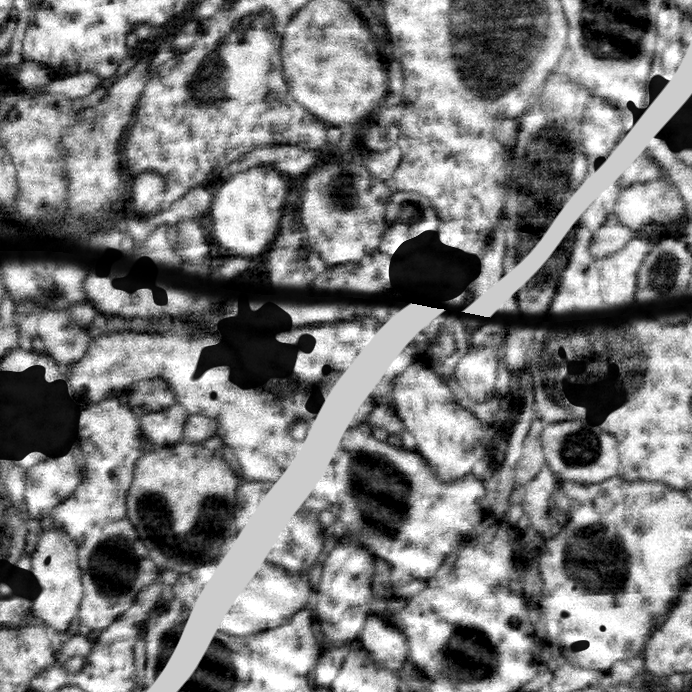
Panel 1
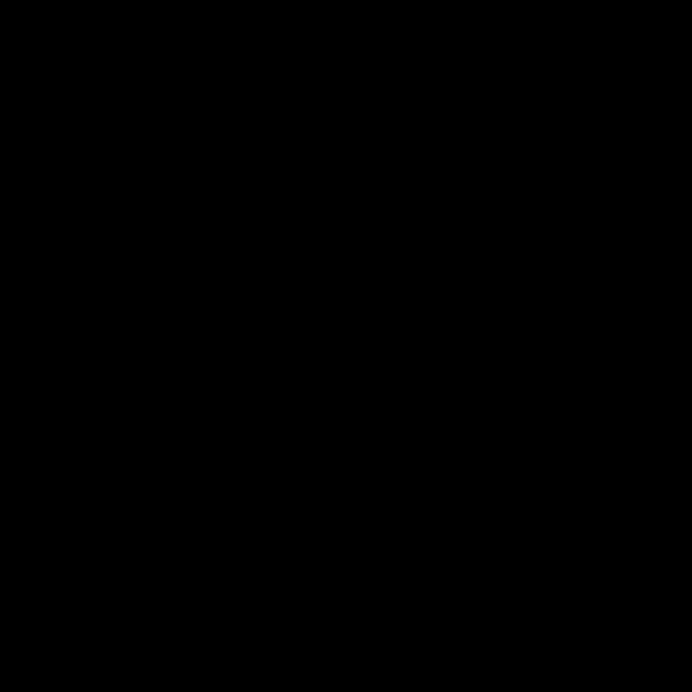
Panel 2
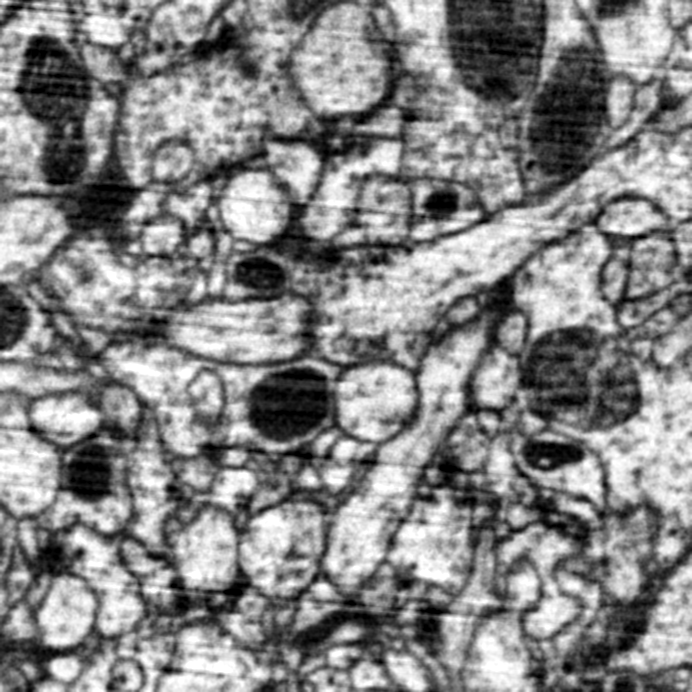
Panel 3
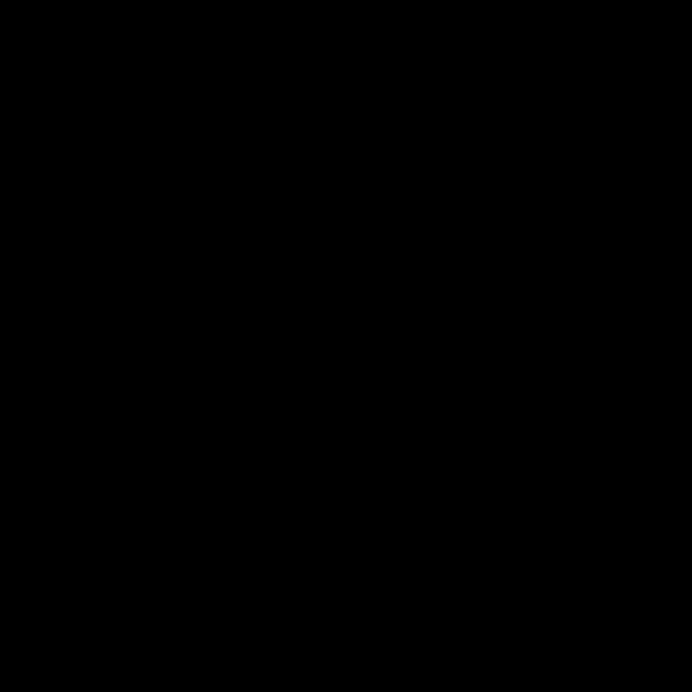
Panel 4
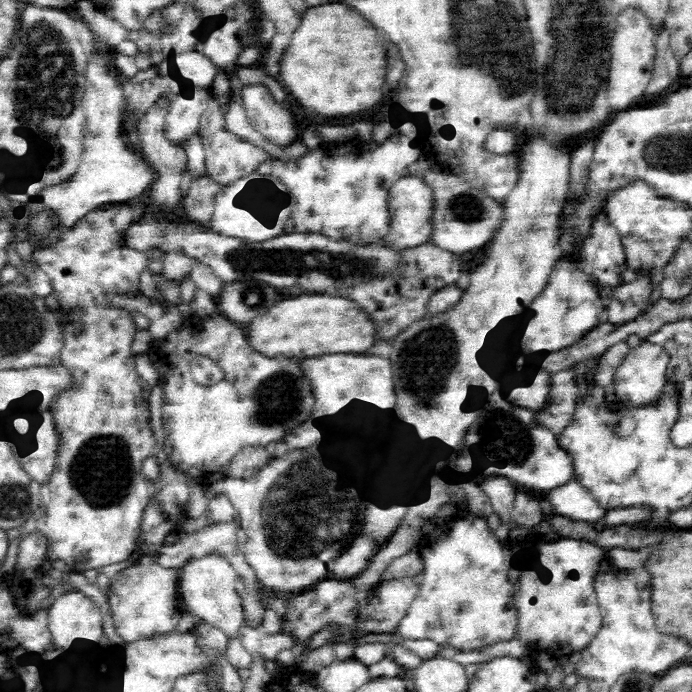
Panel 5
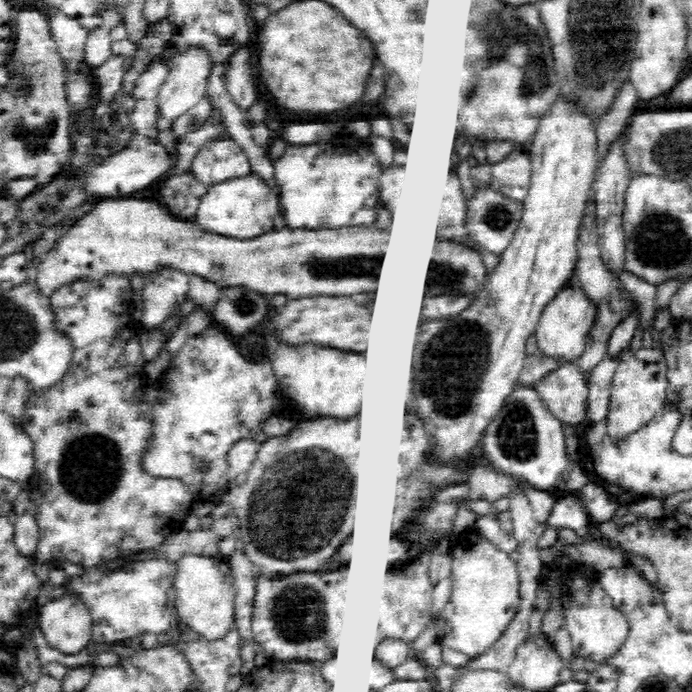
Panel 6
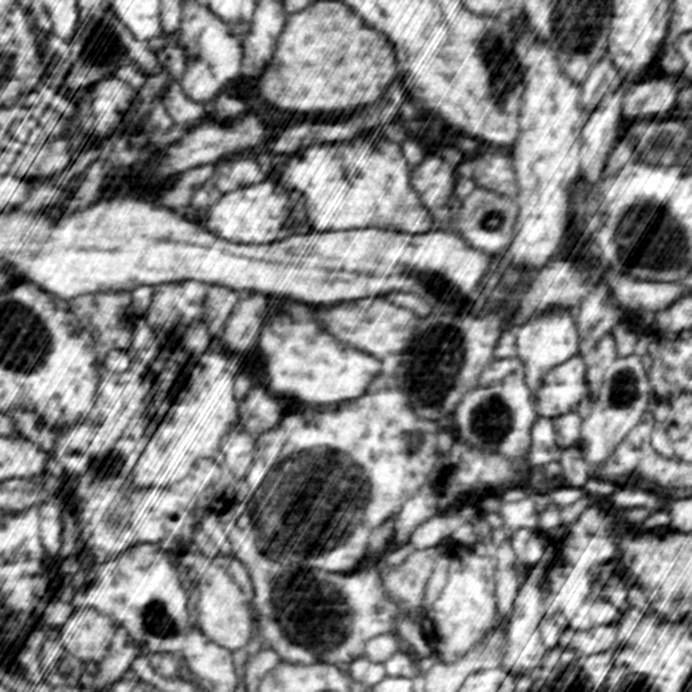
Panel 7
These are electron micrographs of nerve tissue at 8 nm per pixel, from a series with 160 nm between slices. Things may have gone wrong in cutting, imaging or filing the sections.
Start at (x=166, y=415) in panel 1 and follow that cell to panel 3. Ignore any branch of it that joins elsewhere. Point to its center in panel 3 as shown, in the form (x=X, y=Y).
(x=199, y=472)

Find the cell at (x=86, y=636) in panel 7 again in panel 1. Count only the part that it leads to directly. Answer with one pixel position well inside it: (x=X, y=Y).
(x=57, y=589)

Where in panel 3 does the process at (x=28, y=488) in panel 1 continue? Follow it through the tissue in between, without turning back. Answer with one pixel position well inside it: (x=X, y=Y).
(x=93, y=493)

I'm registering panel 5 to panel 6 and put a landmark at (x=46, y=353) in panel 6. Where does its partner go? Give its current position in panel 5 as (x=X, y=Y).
(x=61, y=355)

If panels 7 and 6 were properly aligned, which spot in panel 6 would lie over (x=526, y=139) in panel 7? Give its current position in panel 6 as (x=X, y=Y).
(x=545, y=141)

